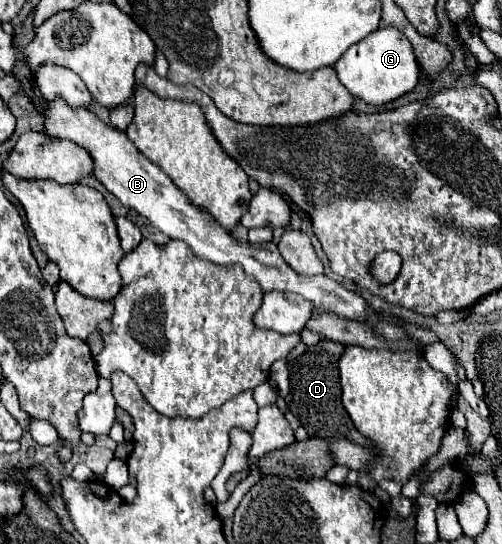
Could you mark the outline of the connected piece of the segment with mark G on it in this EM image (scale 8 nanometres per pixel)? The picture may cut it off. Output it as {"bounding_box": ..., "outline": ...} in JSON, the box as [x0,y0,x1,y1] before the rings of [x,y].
{"bounding_box":[334,26,418,106],"outline":[[[382,26],[358,44],[350,46],[350,50],[338,58],[334,70],[340,82],[352,92],[352,96],[362,98],[372,106],[388,104],[418,84],[418,62],[414,60],[412,46],[406,36],[392,26]]]}

